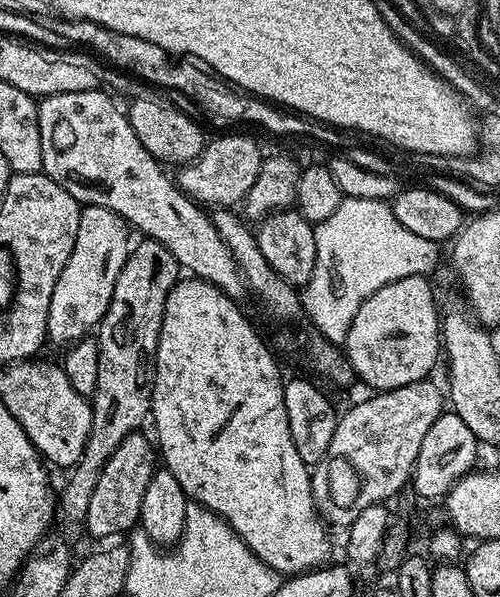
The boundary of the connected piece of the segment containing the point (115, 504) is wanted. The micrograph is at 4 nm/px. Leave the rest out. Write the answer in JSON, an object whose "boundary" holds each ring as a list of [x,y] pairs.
{"boundary":[[[135,433],[124,437],[116,448],[116,453],[108,457],[108,465],[104,465],[104,473],[100,473],[100,481],[96,481],[96,493],[92,493],[92,501],[88,501],[85,534],[95,535],[98,539],[106,539],[109,535],[118,535],[137,524],[140,517],[140,501],[144,501],[144,489],[148,489],[148,481],[152,481],[156,470],[156,447],[142,436]]]}

